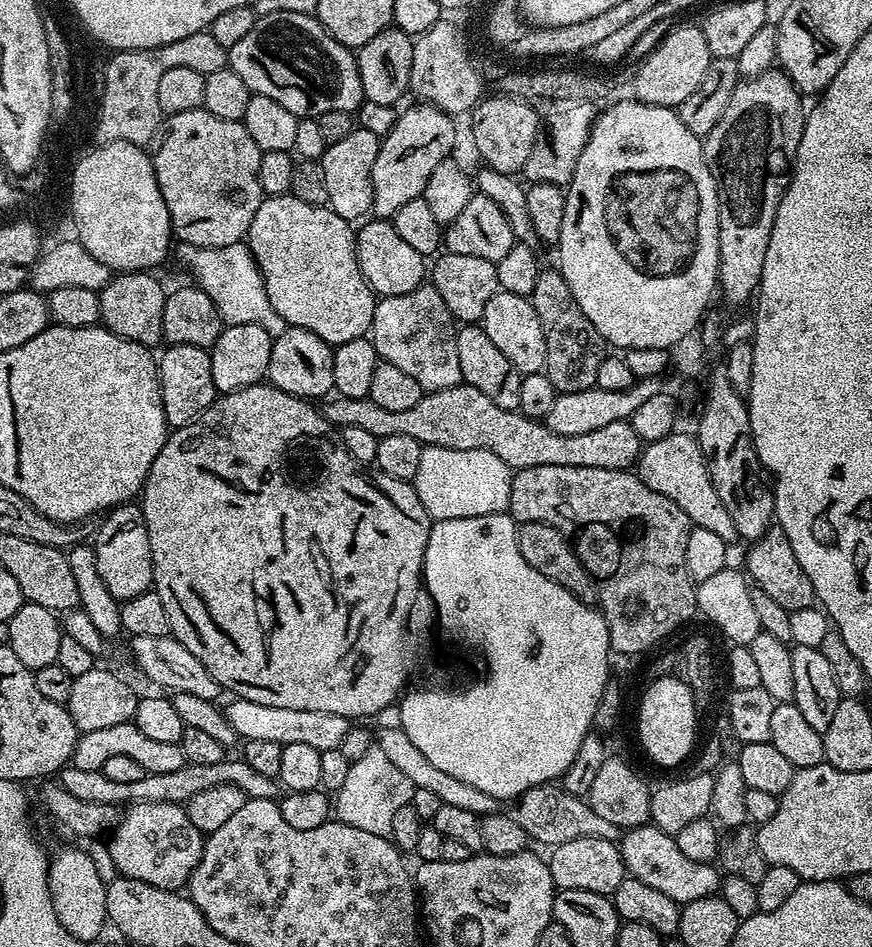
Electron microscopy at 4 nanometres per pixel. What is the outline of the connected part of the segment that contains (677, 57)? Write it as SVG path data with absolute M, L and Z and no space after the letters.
M699 23L696 24L680 24L673 26L668 33L662 38L661 42L647 57L639 61L640 69L636 72L636 92L634 92L635 99L642 101L644 104L650 106L662 106L663 108L679 109L682 102L686 102L686 98L690 98L690 94L694 94L694 90L698 90L699 84L702 83L702 78L706 78L706 70L710 70L710 62L714 59L710 46L706 43L706 34L703 27Z

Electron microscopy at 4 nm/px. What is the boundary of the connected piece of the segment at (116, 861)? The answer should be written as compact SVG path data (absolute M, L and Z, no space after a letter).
M142 802L123 809L107 837L106 847L111 867L116 867L119 875L175 892L187 885L194 866L198 866L205 839L205 833L190 822L187 807L170 802Z

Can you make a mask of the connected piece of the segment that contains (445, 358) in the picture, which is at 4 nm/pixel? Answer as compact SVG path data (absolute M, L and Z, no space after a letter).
M425 282L419 288L410 290L410 294L377 299L370 339L380 360L390 362L390 366L400 367L404 373L410 374L410 378L414 378L414 382L418 382L418 386L424 388L425 393L430 393L450 390L450 386L458 386L462 382L462 366L458 366L457 331L457 321L450 314L446 302L442 302L442 294L438 294L432 283Z

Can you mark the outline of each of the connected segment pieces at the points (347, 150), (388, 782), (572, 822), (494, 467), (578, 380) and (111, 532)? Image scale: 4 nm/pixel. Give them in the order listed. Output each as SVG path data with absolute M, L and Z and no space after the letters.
M359 126L353 127L342 142L334 142L325 148L319 158L322 166L322 178L326 178L327 207L334 214L349 222L360 222L372 211L372 171L374 158L378 158L381 137L370 134L370 130Z
M373 746L370 754L350 763L350 774L346 782L334 796L334 816L344 824L358 826L358 830L368 830L370 834L390 837L390 825L394 822L394 813L402 806L412 803L416 787L382 754L379 746Z
M559 783L539 784L526 790L514 801L510 815L526 830L526 834L536 843L548 844L549 849L557 848L562 842L570 842L574 838L602 838L619 841L622 829L614 826L614 822L606 822L606 818L594 814L587 799L570 794Z
M425 446L422 450L422 458L418 465L418 474L414 481L414 487L418 498L422 502L422 506L426 506L426 510L433 521L449 520L450 518L474 518L475 516L504 512L507 509L508 503L510 502L510 486L512 485L513 475L513 469L508 468L506 462L502 462L502 458L498 458L498 454L494 454L490 450L450 450L449 448L430 448Z
M545 267L538 274L538 283L534 286L530 299L534 310L538 310L542 334L546 334L544 366L557 393L595 388L598 366L602 366L606 355L606 342L602 334L594 330L594 322L590 322L586 314L582 314L582 306L578 306L574 294L570 294L566 278L562 278L562 274L555 267Z
M129 502L111 509L103 517L104 525L94 539L98 575L106 582L106 590L118 601L138 598L138 594L149 591L152 583L152 551L150 538L144 525L144 509L139 503Z

